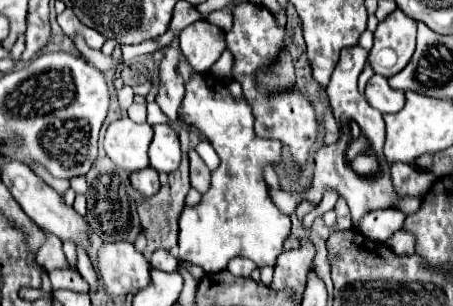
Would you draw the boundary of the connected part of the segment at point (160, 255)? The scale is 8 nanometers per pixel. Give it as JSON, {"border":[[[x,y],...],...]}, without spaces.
{"border":[[[159,249],[159,251],[155,251],[155,253],[153,253],[153,257],[151,257],[151,265],[153,265],[153,267],[157,267],[157,269],[161,269],[161,271],[173,273],[173,271],[177,271],[179,261],[177,261],[169,251]]]}

